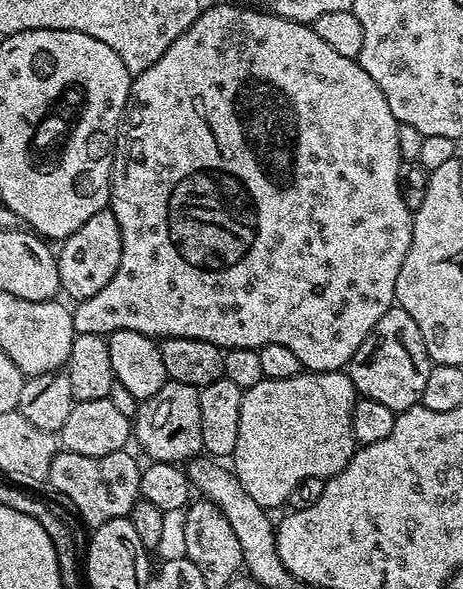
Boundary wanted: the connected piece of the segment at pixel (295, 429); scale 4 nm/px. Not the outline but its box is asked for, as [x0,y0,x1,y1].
[231,371,358,511]

